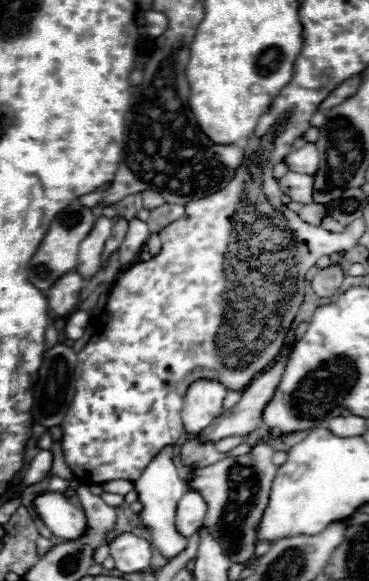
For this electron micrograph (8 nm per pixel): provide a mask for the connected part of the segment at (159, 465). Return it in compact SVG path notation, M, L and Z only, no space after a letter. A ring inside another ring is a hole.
M164 446L154 460L146 466L142 476L134 482L134 490L138 492L138 502L142 504L142 510L138 512L140 522L148 528L150 536L154 538L154 546L160 550L164 558L172 558L178 552L186 548L186 540L178 536L174 528L174 516L176 516L176 504L178 500L188 492L188 484L178 476L178 468L174 466L174 446Z

